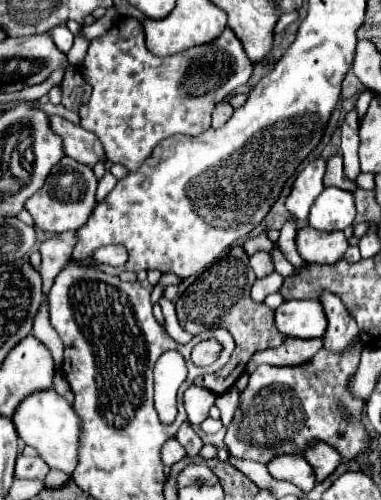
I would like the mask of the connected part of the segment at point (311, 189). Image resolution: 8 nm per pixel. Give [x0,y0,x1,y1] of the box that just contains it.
[286,159,326,221]

